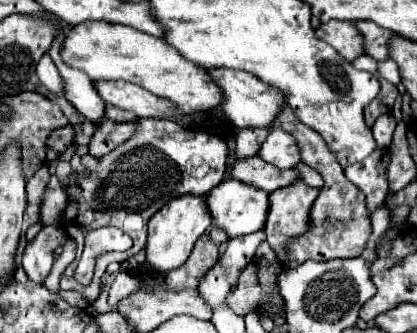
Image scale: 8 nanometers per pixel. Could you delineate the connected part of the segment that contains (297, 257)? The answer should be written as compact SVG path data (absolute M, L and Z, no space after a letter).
M282 107L278 111L272 129L284 129L284 131L292 133L296 143L298 143L302 161L306 165L310 165L312 169L316 169L318 173L322 173L322 177L324 177L324 187L320 189L320 195L316 197L314 209L310 209L308 231L286 241L286 257L278 261L280 267L292 269L292 267L304 263L306 259L350 259L350 257L360 257L362 251L366 249L366 243L368 243L370 233L372 233L370 217L368 217L368 211L366 211L366 199L364 199L362 191L358 187L354 187L354 183L350 183L344 177L344 169L340 167L336 157L330 153L324 139L314 129L302 125L298 121L298 117L292 113L290 107Z

